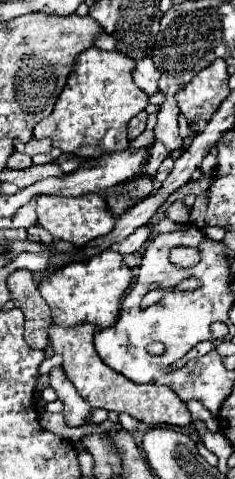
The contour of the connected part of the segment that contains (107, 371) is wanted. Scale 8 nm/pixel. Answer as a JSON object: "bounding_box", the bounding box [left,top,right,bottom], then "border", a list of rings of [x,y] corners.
{"bounding_box":[48,323,192,427],"border":[[[90,323],[68,327],[68,329],[52,325],[48,331],[52,351],[64,357],[62,367],[66,371],[66,377],[74,383],[78,393],[90,403],[92,409],[128,413],[130,417],[134,417],[150,427],[156,427],[156,425],[188,427],[192,423],[192,417],[190,417],[190,411],[186,409],[186,405],[166,385],[136,385],[134,381],[130,381],[124,375],[118,375],[114,369],[106,367],[102,363],[102,359],[98,359],[98,353],[94,349],[94,343],[92,343],[94,331],[96,331],[96,327]]]}

